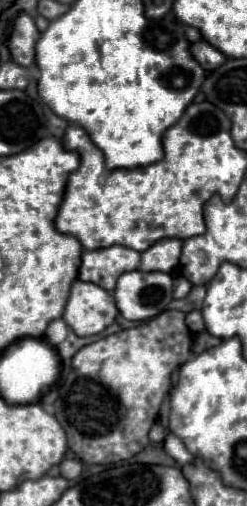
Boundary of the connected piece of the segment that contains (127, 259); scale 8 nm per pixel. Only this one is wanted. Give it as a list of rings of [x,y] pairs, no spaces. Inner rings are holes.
[[[111,246],[105,250],[83,252],[79,278],[83,282],[93,282],[107,292],[115,290],[117,278],[123,272],[139,268],[141,254],[125,246]]]

